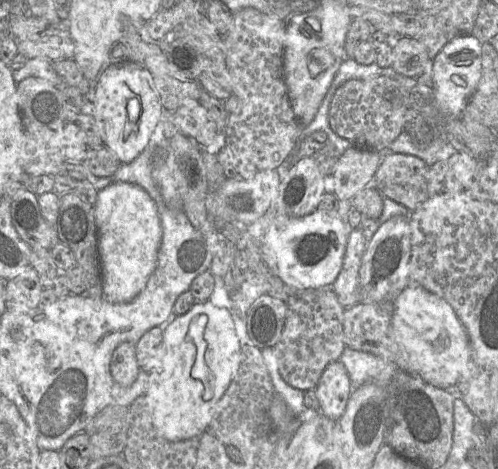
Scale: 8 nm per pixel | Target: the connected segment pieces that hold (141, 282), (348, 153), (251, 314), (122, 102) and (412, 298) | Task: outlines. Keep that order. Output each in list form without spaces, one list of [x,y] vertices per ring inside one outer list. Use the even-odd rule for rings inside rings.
[[[115,182],[98,191],[94,208],[103,297],[112,303],[128,302],[141,292],[157,264],[162,227],[156,204],[142,187],[129,182]]]
[[[351,146],[339,156],[332,174],[332,192],[339,200],[352,200],[361,190],[367,186],[374,186],[374,177],[382,161],[381,152]]]
[[[269,295],[260,296],[246,314],[247,333],[259,349],[275,347],[284,331],[288,305]]]
[[[111,65],[99,74],[91,101],[97,132],[104,146],[121,164],[132,162],[146,148],[162,118],[162,105],[151,73],[143,66]]]
[[[410,283],[394,300],[391,322],[409,352],[412,369],[427,383],[446,389],[458,382],[470,360],[471,348],[467,332],[448,302]]]

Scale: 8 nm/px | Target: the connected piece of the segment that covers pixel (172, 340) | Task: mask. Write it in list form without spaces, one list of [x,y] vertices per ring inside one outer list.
[[[209,300],[205,302],[195,302],[188,312],[182,315],[177,315],[175,319],[164,329],[164,343],[165,353],[158,364],[153,367],[148,373],[148,387],[145,392],[153,425],[156,428],[157,432],[169,441],[180,441],[189,438],[199,438],[206,430],[208,430],[215,406],[227,390],[241,360],[241,347],[239,339],[236,335],[232,314],[227,308],[217,307],[213,305]]]

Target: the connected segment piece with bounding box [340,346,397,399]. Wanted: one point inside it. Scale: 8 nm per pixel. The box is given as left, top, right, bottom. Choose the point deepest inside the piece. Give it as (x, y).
(362, 367)

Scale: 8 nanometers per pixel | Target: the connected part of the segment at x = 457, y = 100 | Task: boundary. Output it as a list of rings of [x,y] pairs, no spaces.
[[[462,34],[449,41],[433,60],[433,97],[442,122],[443,117],[461,117],[482,75],[482,41],[472,34]]]

